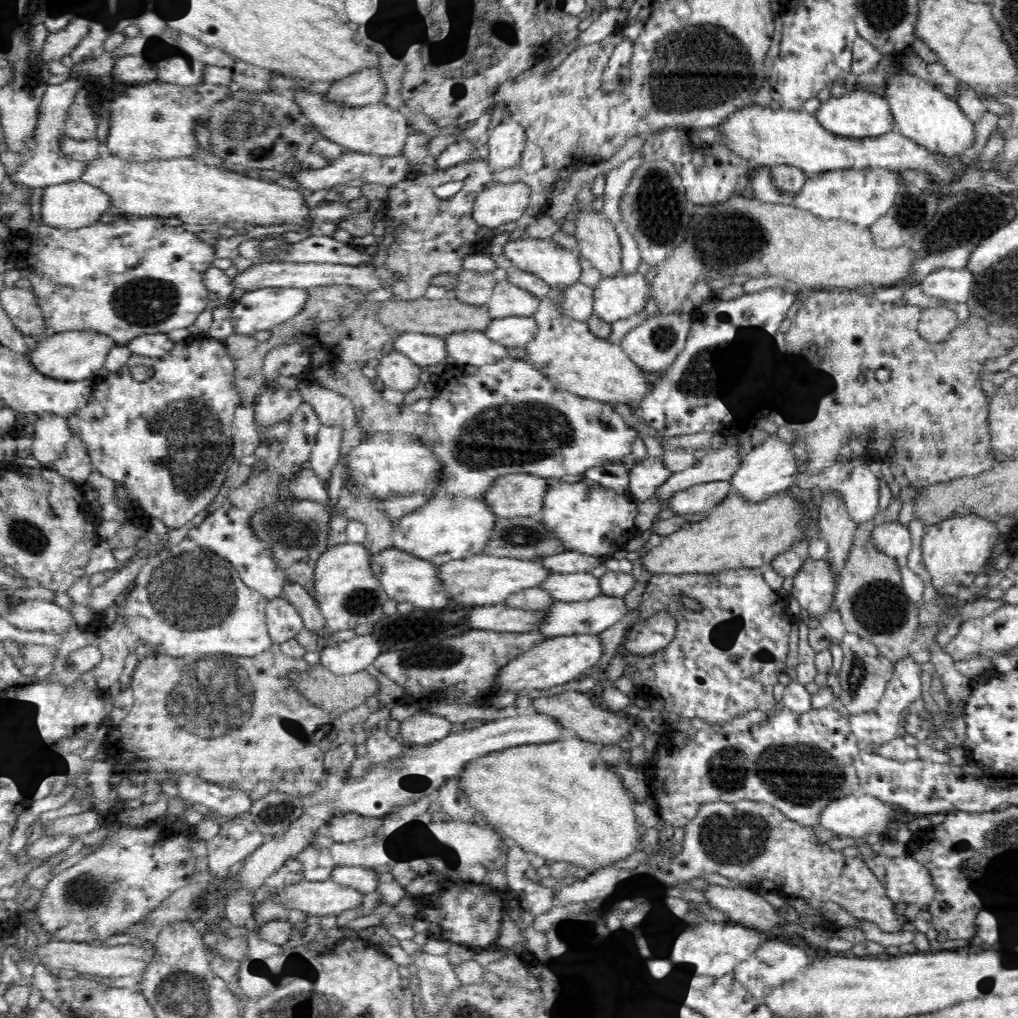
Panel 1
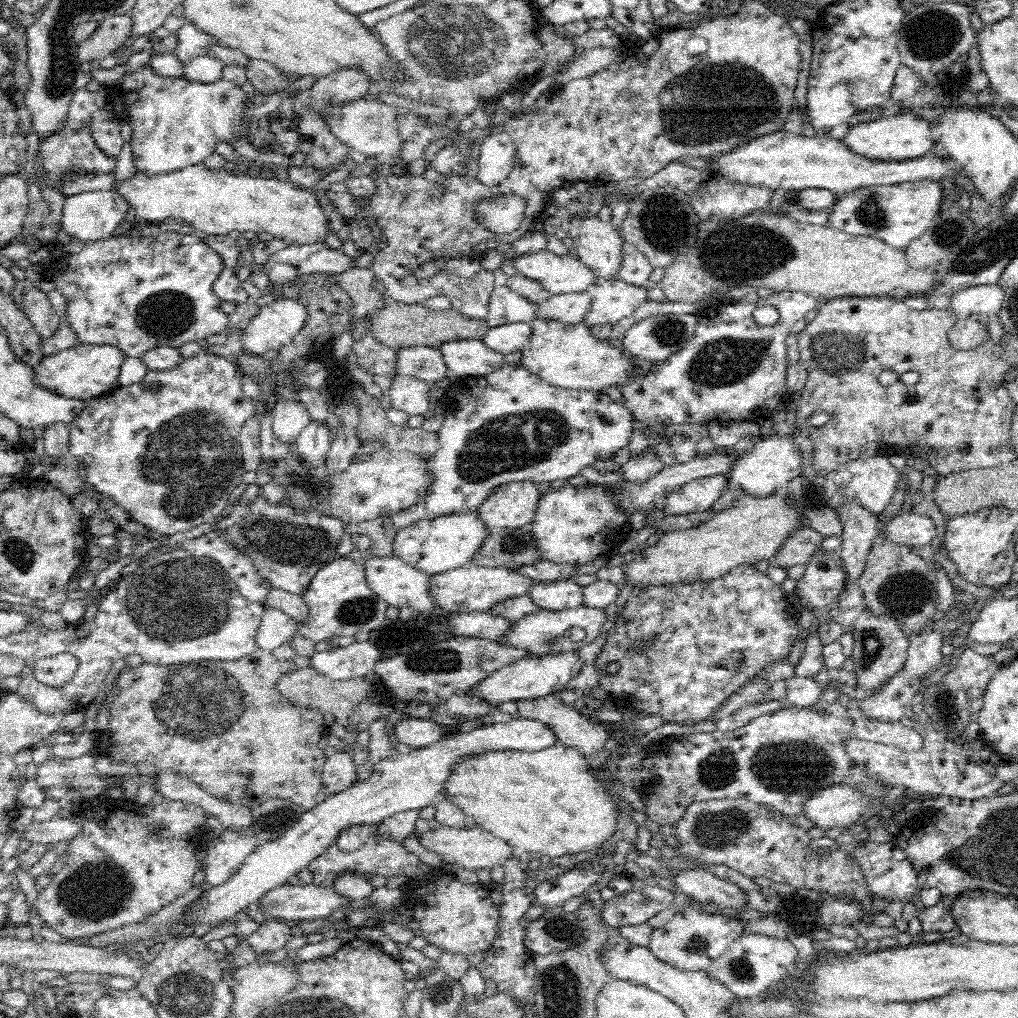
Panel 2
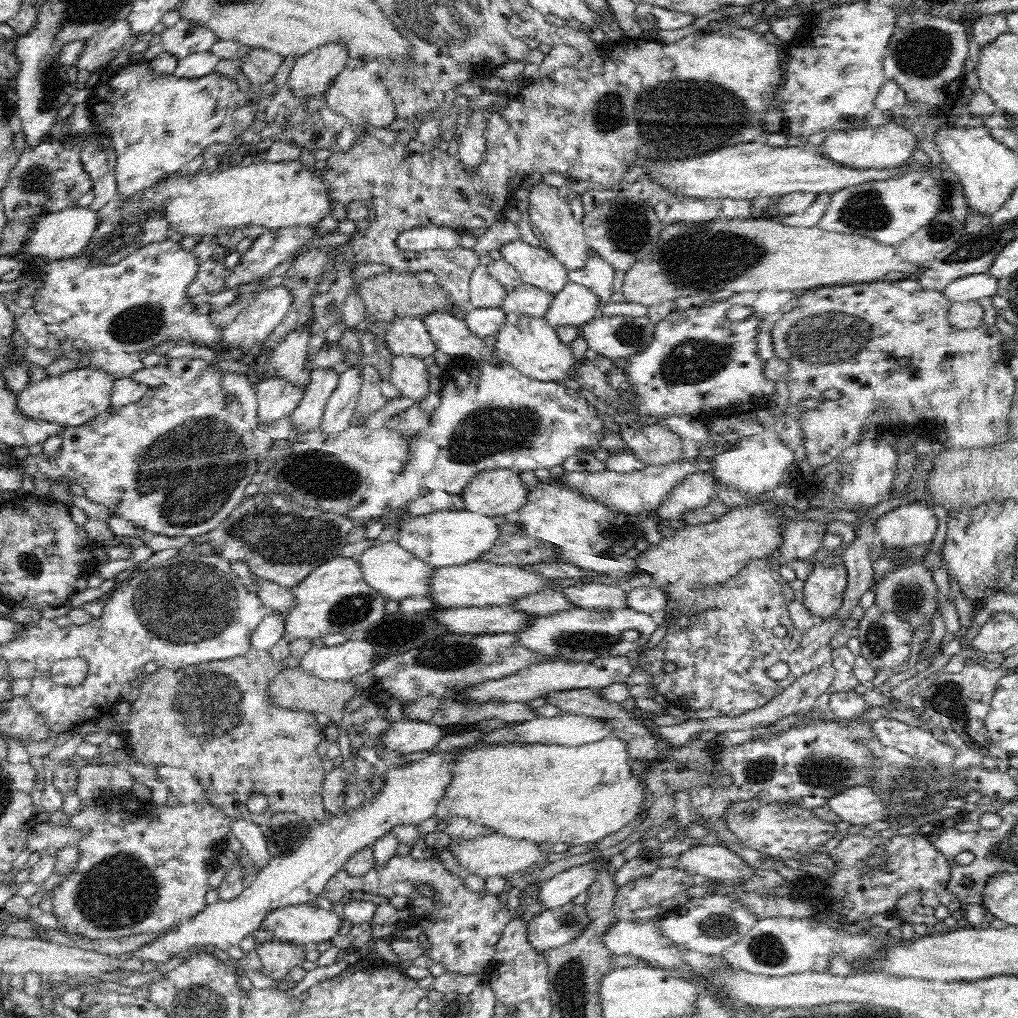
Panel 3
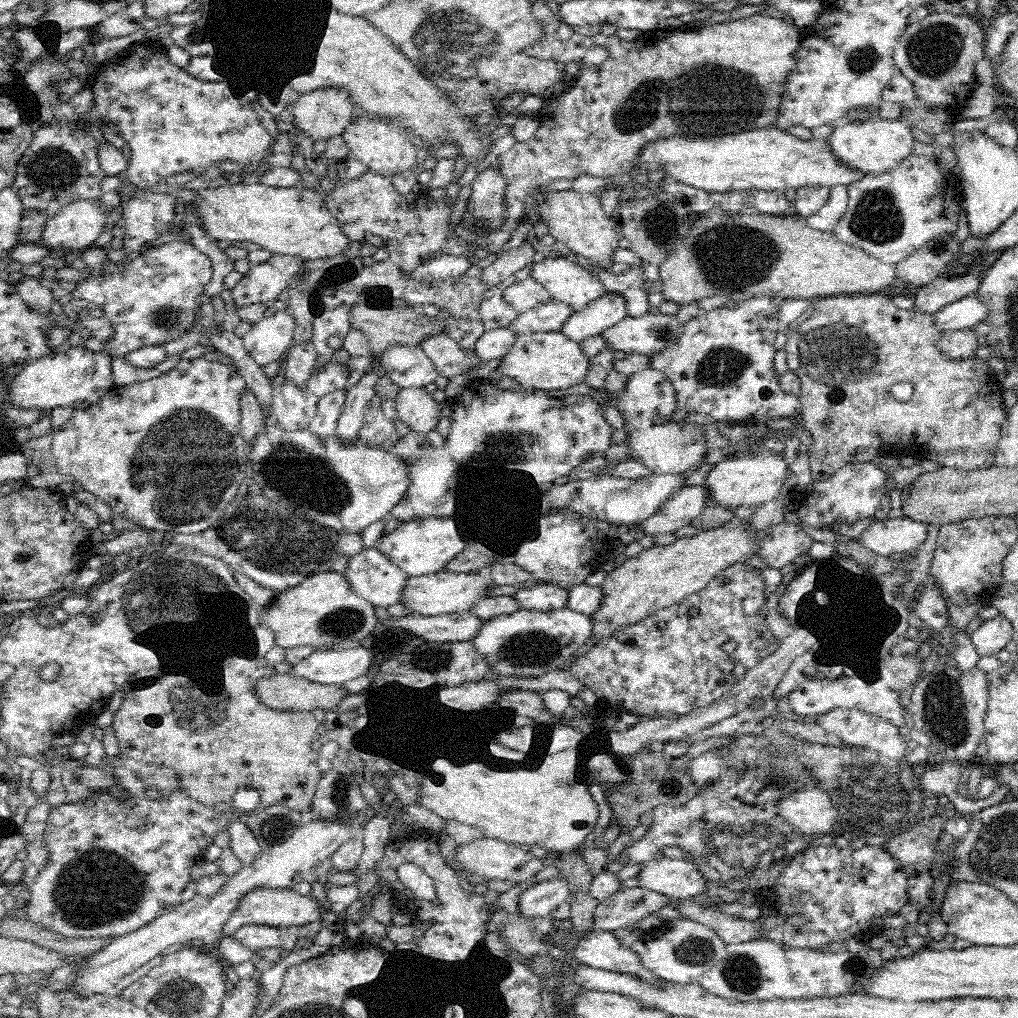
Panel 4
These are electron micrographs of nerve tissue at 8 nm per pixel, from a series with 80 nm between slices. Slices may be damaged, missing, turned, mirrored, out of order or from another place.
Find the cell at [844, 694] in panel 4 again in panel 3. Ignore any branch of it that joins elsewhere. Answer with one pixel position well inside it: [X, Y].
[846, 704]

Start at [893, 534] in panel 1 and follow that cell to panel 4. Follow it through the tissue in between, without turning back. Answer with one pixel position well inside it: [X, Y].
[889, 537]

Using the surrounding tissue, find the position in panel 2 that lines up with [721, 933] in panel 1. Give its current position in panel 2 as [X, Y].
[703, 920]

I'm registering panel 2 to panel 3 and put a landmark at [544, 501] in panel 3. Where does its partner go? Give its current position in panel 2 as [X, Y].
[549, 514]

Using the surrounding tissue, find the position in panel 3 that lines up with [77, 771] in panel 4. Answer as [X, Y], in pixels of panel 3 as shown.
[96, 771]

